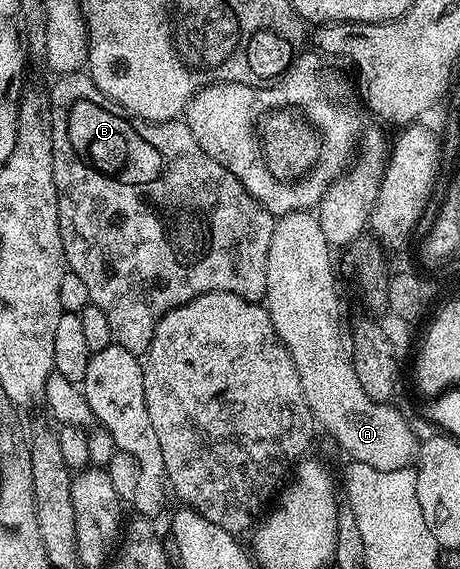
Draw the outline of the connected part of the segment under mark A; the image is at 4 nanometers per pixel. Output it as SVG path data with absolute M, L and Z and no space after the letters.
M301 211L298 213L285 213L277 220L274 227L274 235L270 235L270 251L268 252L268 262L266 263L266 291L264 292L264 301L270 319L274 323L274 331L278 335L278 339L288 348L290 359L294 361L294 367L298 373L298 379L302 385L302 395L306 395L306 403L310 407L313 417L316 418L319 428L324 429L345 449L351 460L361 461L370 467L378 467L379 469L406 469L409 468L410 461L408 457L412 457L416 453L418 447L417 436L413 432L413 426L410 421L403 417L396 409L391 409L392 405L383 401L375 401L367 397L362 386L358 383L358 378L354 373L352 366L351 352L346 348L346 333L340 330L340 293L336 290L336 273L332 270L332 257L330 254L330 246L326 235L322 235L322 227L320 226L319 216L312 211Z

